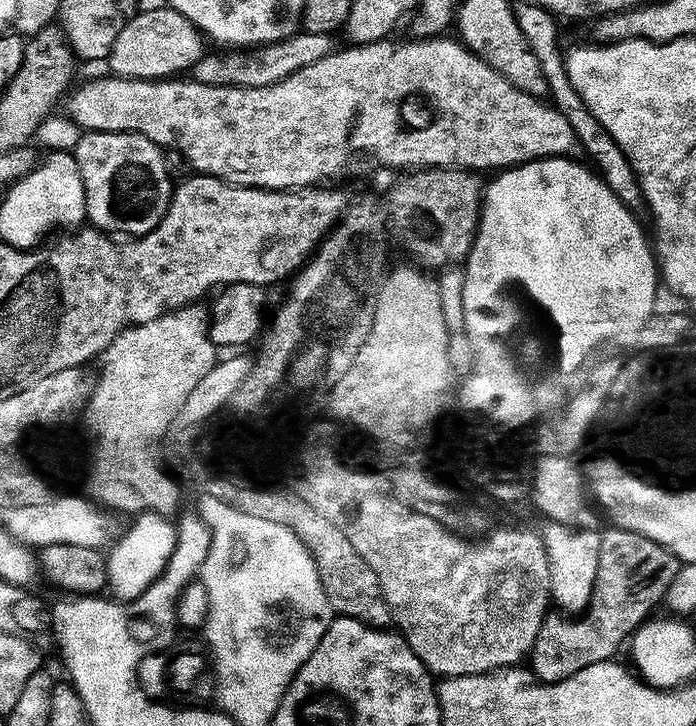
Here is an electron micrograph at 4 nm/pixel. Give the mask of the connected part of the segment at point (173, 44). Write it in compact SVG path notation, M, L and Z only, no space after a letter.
M162 7L158 10L137 11L135 16L129 17L119 31L118 37L111 47L111 54L108 55L107 65L113 75L124 79L163 79L173 74L180 74L182 70L188 71L195 67L196 61L204 54L199 31L181 12L170 7Z

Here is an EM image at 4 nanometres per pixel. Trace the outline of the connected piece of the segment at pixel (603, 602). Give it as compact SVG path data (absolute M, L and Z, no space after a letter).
M608 526L605 532L599 533L600 549L598 550L598 566L596 577L592 583L592 596L588 599L588 606L582 618L571 619L560 614L549 614L544 617L542 626L538 630L538 638L534 642L530 653L530 671L542 684L557 684L574 674L578 670L586 670L586 666L594 666L594 662L611 660L620 647L625 647L626 641L632 633L653 615L652 607L669 595L674 581L678 576L678 561L673 552L668 552L660 544L647 540L637 532L630 532L615 526Z

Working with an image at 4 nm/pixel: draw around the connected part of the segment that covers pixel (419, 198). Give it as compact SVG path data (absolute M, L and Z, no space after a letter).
M422 168L401 176L404 177L393 186L392 193L386 199L386 208L391 219L393 216L400 227L400 240L405 250L420 263L417 265L424 270L436 270L432 268L450 263L455 256L467 257L470 247L468 239L473 235L478 220L478 188L476 192L475 182L468 180L469 173L455 168Z

